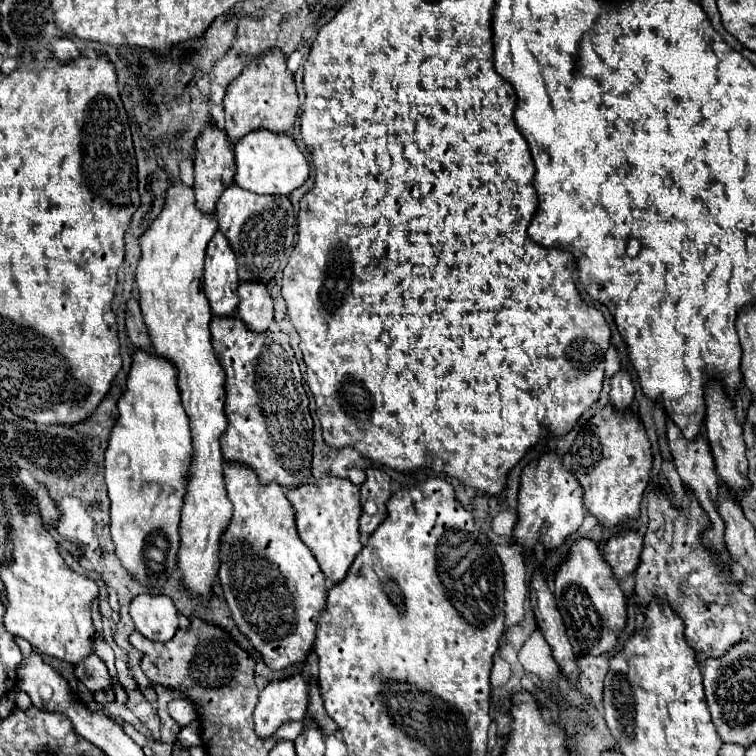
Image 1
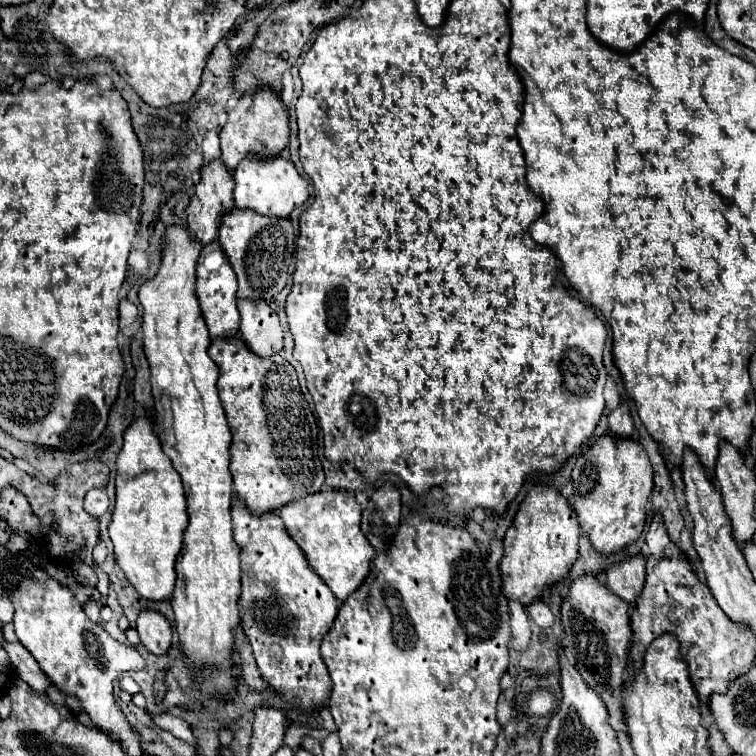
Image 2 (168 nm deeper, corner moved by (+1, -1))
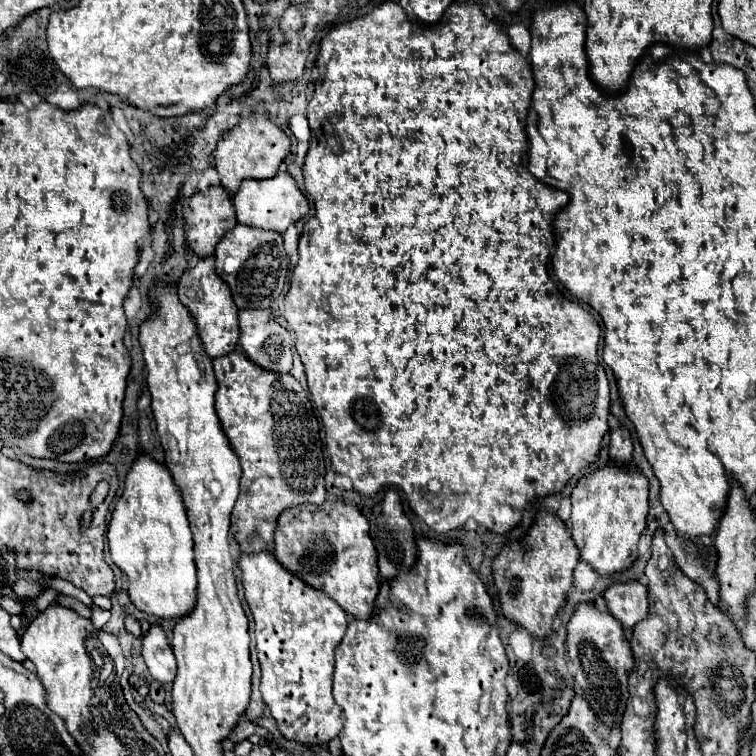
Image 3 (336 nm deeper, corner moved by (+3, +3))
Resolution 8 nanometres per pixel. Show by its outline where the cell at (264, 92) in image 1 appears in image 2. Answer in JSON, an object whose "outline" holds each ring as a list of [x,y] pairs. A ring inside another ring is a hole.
{"outline":[[[261,88],[255,94],[245,94],[237,102],[237,106],[227,116],[227,122],[223,124],[219,138],[223,152],[221,160],[231,172],[247,156],[257,156],[257,158],[281,156],[289,144],[289,114],[271,88]]]}

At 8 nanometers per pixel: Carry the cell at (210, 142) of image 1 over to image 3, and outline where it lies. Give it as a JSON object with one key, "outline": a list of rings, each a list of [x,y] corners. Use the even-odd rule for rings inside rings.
{"outline":[[[209,186],[207,190],[199,190],[193,196],[189,196],[183,204],[183,216],[185,216],[187,244],[199,258],[211,256],[215,252],[217,242],[223,238],[225,230],[229,230],[237,224],[231,196],[223,186]]]}

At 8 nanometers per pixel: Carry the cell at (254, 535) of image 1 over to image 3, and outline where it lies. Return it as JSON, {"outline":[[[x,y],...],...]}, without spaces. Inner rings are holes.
{"outline":[[[263,550],[261,554],[241,554],[237,560],[241,570],[241,582],[245,590],[245,600],[251,608],[255,620],[255,648],[261,664],[261,694],[277,720],[279,730],[285,738],[295,738],[299,742],[327,744],[341,732],[341,708],[335,704],[331,694],[333,680],[333,650],[341,642],[347,626],[347,614],[329,598],[325,592],[315,590],[295,578],[285,566],[277,562],[273,552]]]}

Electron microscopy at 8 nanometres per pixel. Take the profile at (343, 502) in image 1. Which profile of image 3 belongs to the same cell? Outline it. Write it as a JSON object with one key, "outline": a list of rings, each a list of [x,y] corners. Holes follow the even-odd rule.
{"outline":[[[339,502],[329,504],[327,508],[321,506],[315,512],[307,510],[305,506],[299,506],[297,514],[293,514],[291,508],[283,510],[275,528],[275,558],[309,586],[327,592],[349,616],[371,618],[373,602],[379,592],[379,568],[377,568],[377,552],[373,540],[369,538],[369,522],[359,506]]]}

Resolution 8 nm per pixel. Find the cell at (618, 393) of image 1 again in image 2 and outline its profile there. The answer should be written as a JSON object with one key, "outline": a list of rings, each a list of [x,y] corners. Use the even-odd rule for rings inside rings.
{"outline":[[[621,404],[617,410],[609,412],[609,430],[617,438],[631,438],[633,436],[633,420],[631,420],[627,404]]]}

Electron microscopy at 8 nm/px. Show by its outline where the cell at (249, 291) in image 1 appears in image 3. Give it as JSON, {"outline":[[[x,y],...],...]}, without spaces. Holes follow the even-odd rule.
{"outline":[[[241,310],[239,312],[239,346],[249,356],[249,360],[257,362],[261,368],[273,370],[273,372],[289,372],[291,370],[291,336],[289,332],[275,322],[269,310]]]}

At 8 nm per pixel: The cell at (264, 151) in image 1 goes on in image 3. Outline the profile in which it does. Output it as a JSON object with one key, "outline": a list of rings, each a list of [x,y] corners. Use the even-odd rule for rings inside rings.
{"outline":[[[279,170],[273,178],[265,178],[265,180],[253,180],[253,178],[243,180],[233,196],[233,206],[239,222],[261,226],[265,230],[277,230],[277,232],[285,232],[289,224],[297,222],[301,216],[309,212],[309,200],[299,190],[295,178],[287,170]]]}

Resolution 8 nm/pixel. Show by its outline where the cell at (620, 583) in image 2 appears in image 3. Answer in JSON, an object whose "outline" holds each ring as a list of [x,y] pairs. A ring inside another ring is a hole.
{"outline":[[[639,580],[615,582],[603,596],[609,612],[613,612],[627,630],[647,616],[647,586]]]}

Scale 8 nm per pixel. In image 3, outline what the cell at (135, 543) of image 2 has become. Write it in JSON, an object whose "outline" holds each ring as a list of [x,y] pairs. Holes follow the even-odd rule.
{"outline":[[[139,454],[127,472],[125,492],[117,500],[107,530],[113,562],[129,576],[131,602],[157,618],[177,618],[195,604],[193,540],[183,506],[183,494],[165,464]]]}

